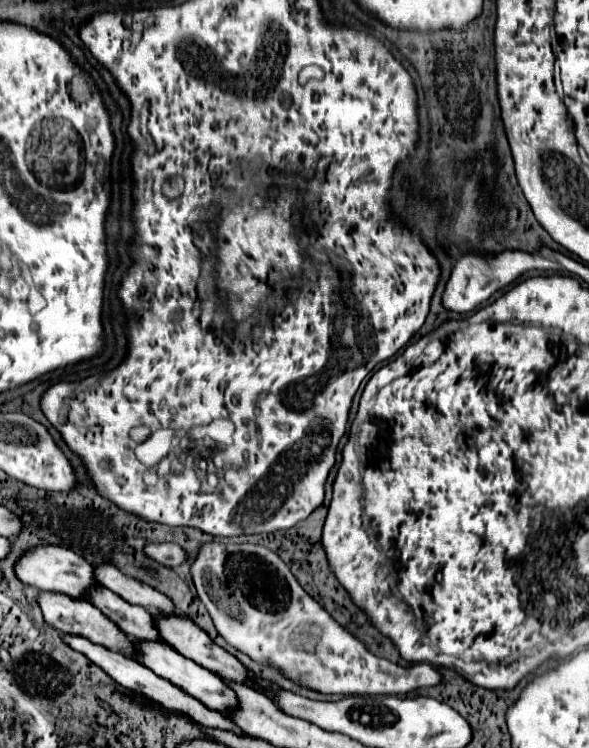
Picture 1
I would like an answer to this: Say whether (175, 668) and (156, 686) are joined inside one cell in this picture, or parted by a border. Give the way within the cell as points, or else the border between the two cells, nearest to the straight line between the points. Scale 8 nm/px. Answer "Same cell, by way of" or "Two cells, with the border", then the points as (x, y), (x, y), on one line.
Two cells, with the border (135, 658), (142, 665), (146, 665), (148, 669), (154, 671), (158, 677), (167, 679), (170, 683), (177, 685), (199, 701)

